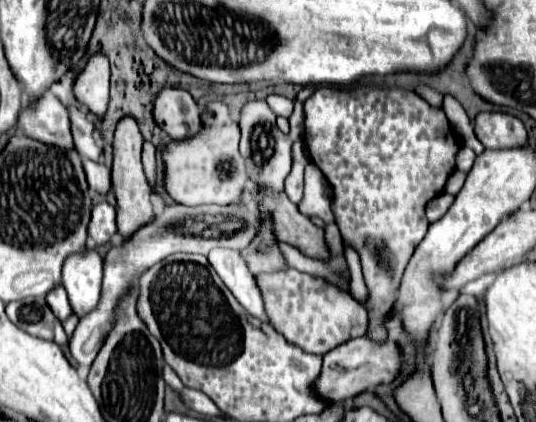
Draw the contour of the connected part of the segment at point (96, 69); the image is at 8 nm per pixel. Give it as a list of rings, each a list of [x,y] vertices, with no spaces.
[[[103,54],[91,56],[75,82],[77,100],[91,112],[103,114],[109,102],[109,62]]]

